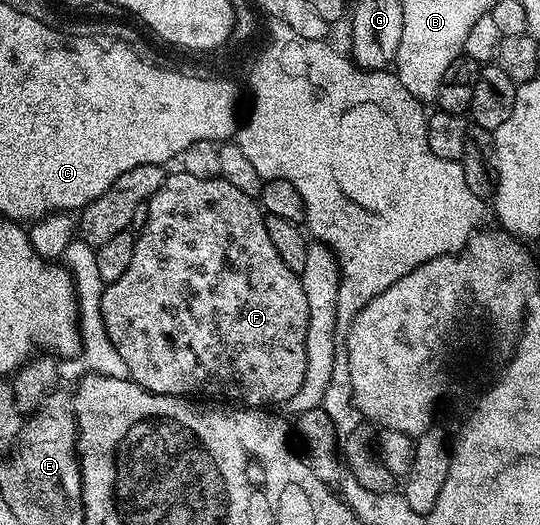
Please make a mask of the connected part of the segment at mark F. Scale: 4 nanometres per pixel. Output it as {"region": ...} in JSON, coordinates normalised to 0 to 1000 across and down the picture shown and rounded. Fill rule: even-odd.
{"region":[[[339,326],[313,328],[306,335],[300,356],[293,356],[287,371],[274,381],[270,404],[265,408],[267,430],[261,432],[259,444],[252,451],[252,469],[248,470],[248,488],[241,491],[241,509],[233,509],[233,516],[226,522],[226,531],[211,531],[211,539],[194,543],[193,560],[189,562],[189,608],[196,623],[196,638],[204,638],[204,653],[211,653],[211,661],[219,669],[219,676],[226,676],[226,691],[233,691],[237,701],[237,718],[246,726],[254,726],[265,741],[293,752],[307,752],[309,756],[344,756],[350,760],[372,760],[370,756],[417,756],[417,766],[443,768],[452,775],[511,775],[504,771],[524,773],[541,754],[554,749],[559,737],[561,722],[567,718],[569,703],[569,669],[567,669],[567,638],[569,638],[569,573],[567,560],[561,554],[561,543],[550,520],[537,516],[537,509],[530,509],[530,501],[522,501],[522,491],[515,488],[515,478],[507,470],[507,463],[500,457],[500,440],[493,440],[493,425],[489,423],[491,408],[485,404],[483,392],[476,389],[469,377],[448,371],[448,364],[441,364],[441,356],[426,356],[426,349],[419,349],[407,337],[396,341],[367,341],[361,333],[352,333]]]}

